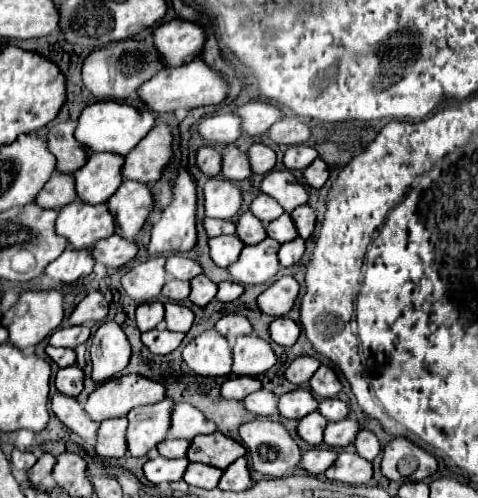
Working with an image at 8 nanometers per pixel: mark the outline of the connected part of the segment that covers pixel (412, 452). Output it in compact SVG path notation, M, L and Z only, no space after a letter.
M393 438L383 448L381 472L387 480L419 482L437 470L437 460L407 438Z

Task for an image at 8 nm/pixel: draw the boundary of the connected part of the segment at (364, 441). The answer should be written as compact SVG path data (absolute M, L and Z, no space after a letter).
M361 430L361 432L357 434L357 438L355 438L355 448L357 448L357 454L359 454L361 458L369 460L369 462L375 460L377 454L379 454L379 450L381 450L379 440L377 440L375 434L369 432L369 430Z

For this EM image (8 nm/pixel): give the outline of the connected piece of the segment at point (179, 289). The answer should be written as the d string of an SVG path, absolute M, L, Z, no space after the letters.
M171 278L171 280L167 280L167 284L163 286L161 296L163 296L165 300L171 300L171 302L183 302L183 300L187 300L189 290L191 290L191 288L189 288L187 282L179 282L179 280Z

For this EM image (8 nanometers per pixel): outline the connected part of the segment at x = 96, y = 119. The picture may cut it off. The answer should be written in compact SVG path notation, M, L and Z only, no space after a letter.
M99 100L95 104L89 104L81 112L75 128L75 138L91 152L113 152L113 154L125 156L153 128L153 122L155 118L153 118L153 112L149 110L137 110L133 106L119 104L115 100Z

